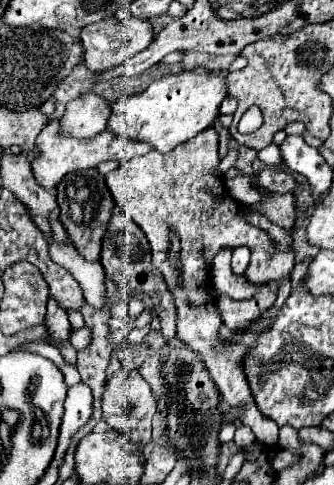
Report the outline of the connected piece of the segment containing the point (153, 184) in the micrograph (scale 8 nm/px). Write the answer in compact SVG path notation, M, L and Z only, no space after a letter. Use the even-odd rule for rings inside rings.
M210 126L192 140L178 144L172 152L160 154L152 150L146 156L122 162L104 178L108 190L112 192L116 208L144 230L152 246L152 262L164 276L168 290L172 292L176 302L176 338L202 354L202 360L206 360L204 364L220 392L222 402L230 406L246 404L240 420L244 426L252 428L256 440L264 444L276 444L278 426L272 418L264 416L256 408L244 374L244 356L248 354L248 348L244 344L236 344L236 348L230 348L230 352L216 352L222 316L218 310L216 294L210 288L210 280L214 258L218 256L218 252L234 246L248 246L251 258L246 278L254 284L265 284L272 280L280 282L294 268L294 246L290 246L288 252L280 252L278 244L274 242L274 238L270 238L266 230L248 224L250 212L244 212L246 206L230 196L228 188L224 186L224 178L220 174L214 174L216 164L220 164L218 132ZM172 234L176 234L180 242L178 260L174 260L168 252L172 246Z

